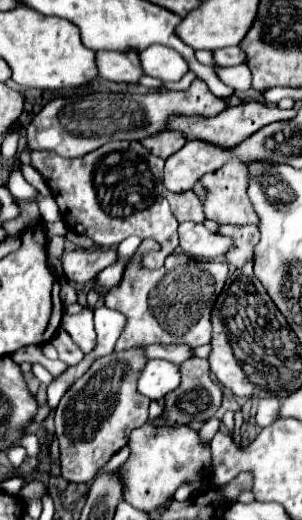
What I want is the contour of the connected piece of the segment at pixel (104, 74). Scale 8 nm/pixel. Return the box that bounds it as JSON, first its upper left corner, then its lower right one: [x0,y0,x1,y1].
[95,50,143,84]

